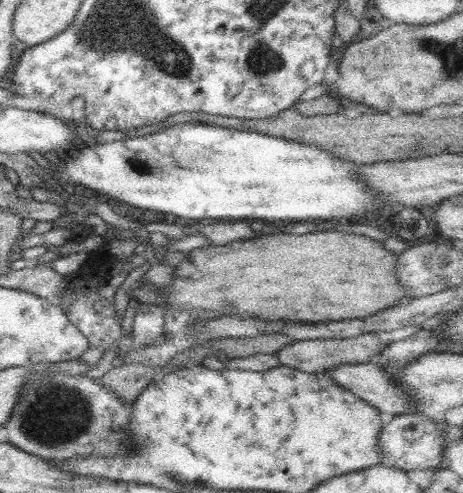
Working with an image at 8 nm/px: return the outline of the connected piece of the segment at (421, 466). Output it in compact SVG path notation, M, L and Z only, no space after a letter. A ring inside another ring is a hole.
M410 412L406 415L395 415L390 423L382 427L379 434L378 444L384 455L383 464L406 472L440 468L445 445L441 429L442 423L421 414Z

